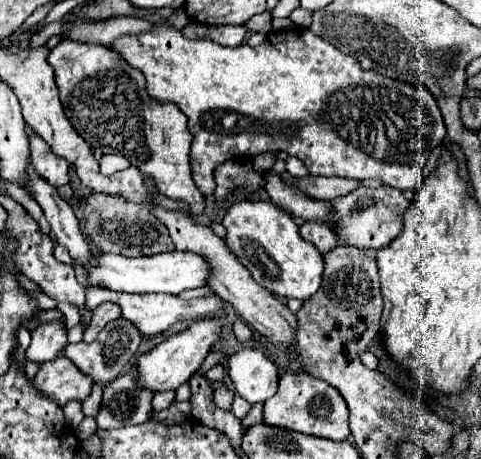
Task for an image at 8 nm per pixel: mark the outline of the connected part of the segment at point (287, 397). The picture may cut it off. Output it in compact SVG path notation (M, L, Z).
M283 373L279 379L277 393L265 401L263 421L267 425L287 427L299 433L327 437L331 441L345 441L351 433L349 429L349 409L347 403L341 399L339 391L329 383L311 377L309 373Z

